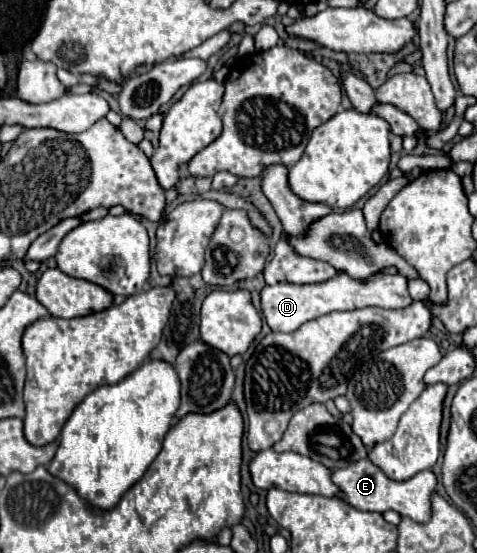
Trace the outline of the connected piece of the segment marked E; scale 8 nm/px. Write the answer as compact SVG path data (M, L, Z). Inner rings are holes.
M362 458L344 468L332 468L330 476L332 482L338 486L338 490L344 494L344 498L348 500L348 504L354 506L356 510L370 510L370 512L396 510L398 514L408 516L414 522L430 520L430 494L436 488L436 476L430 470L424 470L406 482L394 482L368 458Z

